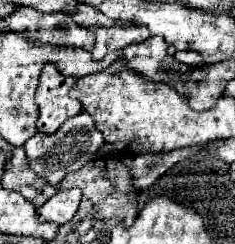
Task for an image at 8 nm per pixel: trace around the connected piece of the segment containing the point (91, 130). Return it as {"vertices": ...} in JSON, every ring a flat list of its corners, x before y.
{"vertices":[[82,112,70,120,66,120,54,134,46,136,42,132,36,132,26,144,26,156,30,160,30,168,34,170,34,174,38,174,40,178,46,178,46,182,54,188,60,186,60,182,64,180,64,176,68,172,76,172,82,166,94,162,100,154,100,150,104,148,104,138,102,134,96,130,94,120,90,118,90,114]]}

